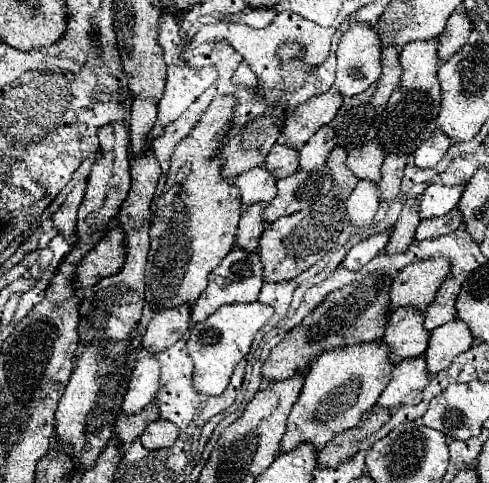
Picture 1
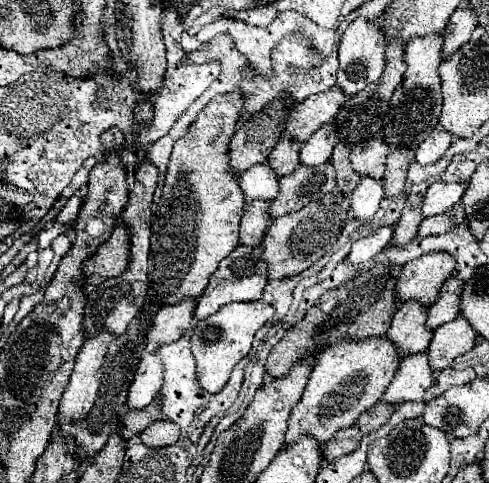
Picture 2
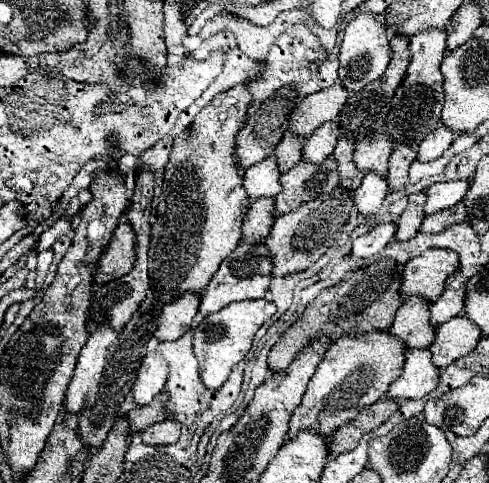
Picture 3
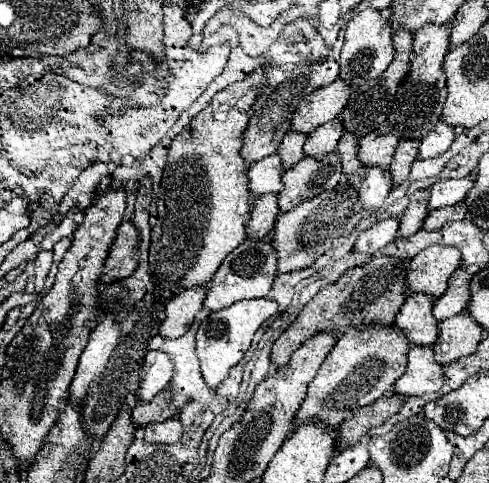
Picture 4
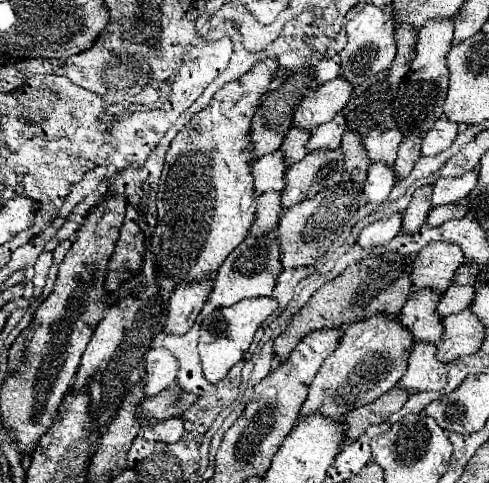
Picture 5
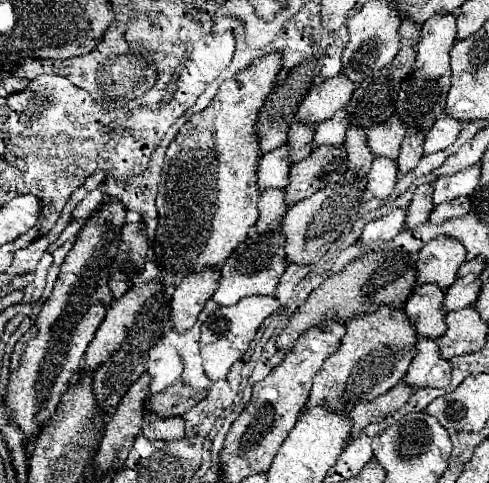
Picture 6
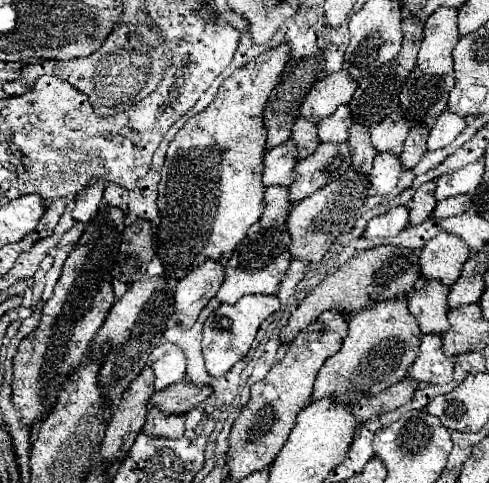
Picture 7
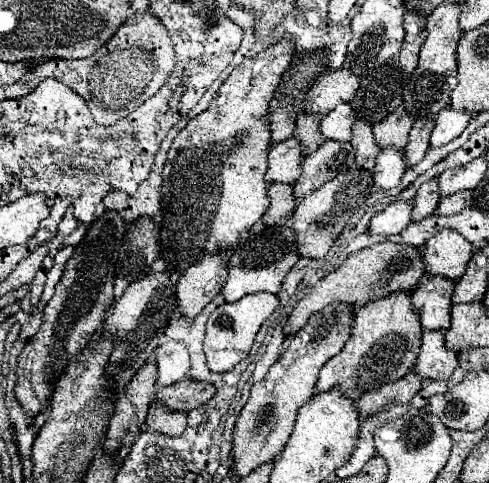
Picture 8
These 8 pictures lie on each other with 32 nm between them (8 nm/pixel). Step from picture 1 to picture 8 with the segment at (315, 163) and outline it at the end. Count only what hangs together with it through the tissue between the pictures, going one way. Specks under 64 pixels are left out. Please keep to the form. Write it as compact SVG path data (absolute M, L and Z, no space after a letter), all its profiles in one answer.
M340 104L336 106L330 114L326 114L320 122L320 132L324 140L340 140L340 142L348 142L350 140L350 128L354 124L356 116L354 110L350 108L350 104Z

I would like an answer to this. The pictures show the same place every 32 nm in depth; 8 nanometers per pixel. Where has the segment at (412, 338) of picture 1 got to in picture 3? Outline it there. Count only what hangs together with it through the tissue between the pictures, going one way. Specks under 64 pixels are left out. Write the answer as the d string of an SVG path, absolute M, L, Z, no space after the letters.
M410 296L408 300L402 302L402 306L398 308L396 316L394 316L394 324L390 328L390 334L396 336L406 350L424 350L432 344L434 340L434 326L430 326L430 312L428 312L430 304L424 304L424 300L420 296Z

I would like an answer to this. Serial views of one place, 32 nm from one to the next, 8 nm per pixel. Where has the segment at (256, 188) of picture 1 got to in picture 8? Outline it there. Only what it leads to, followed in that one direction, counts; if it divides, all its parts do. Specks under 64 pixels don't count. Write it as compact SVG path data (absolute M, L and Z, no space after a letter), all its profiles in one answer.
M288 138L280 144L274 144L268 154L268 170L264 174L264 180L268 184L294 184L300 176L300 162L300 142L296 138Z

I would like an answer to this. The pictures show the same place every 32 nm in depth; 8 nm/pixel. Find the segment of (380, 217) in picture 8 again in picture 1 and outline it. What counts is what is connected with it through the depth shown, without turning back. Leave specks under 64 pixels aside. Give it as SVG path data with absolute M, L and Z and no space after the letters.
M382 232L382 234L376 234L376 236L368 238L368 240L358 242L356 246L350 248L342 266L348 268L348 270L360 270L364 264L368 264L372 258L376 258L380 254L380 250L386 246L388 238L390 238L390 234Z

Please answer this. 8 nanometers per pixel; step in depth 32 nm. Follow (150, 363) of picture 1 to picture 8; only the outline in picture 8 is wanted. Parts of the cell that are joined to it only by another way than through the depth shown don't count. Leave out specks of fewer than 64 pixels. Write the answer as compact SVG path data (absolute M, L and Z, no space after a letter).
M166 342L154 350L158 380L156 386L164 388L178 380L182 380L188 374L190 368L190 356L188 350L180 342Z

